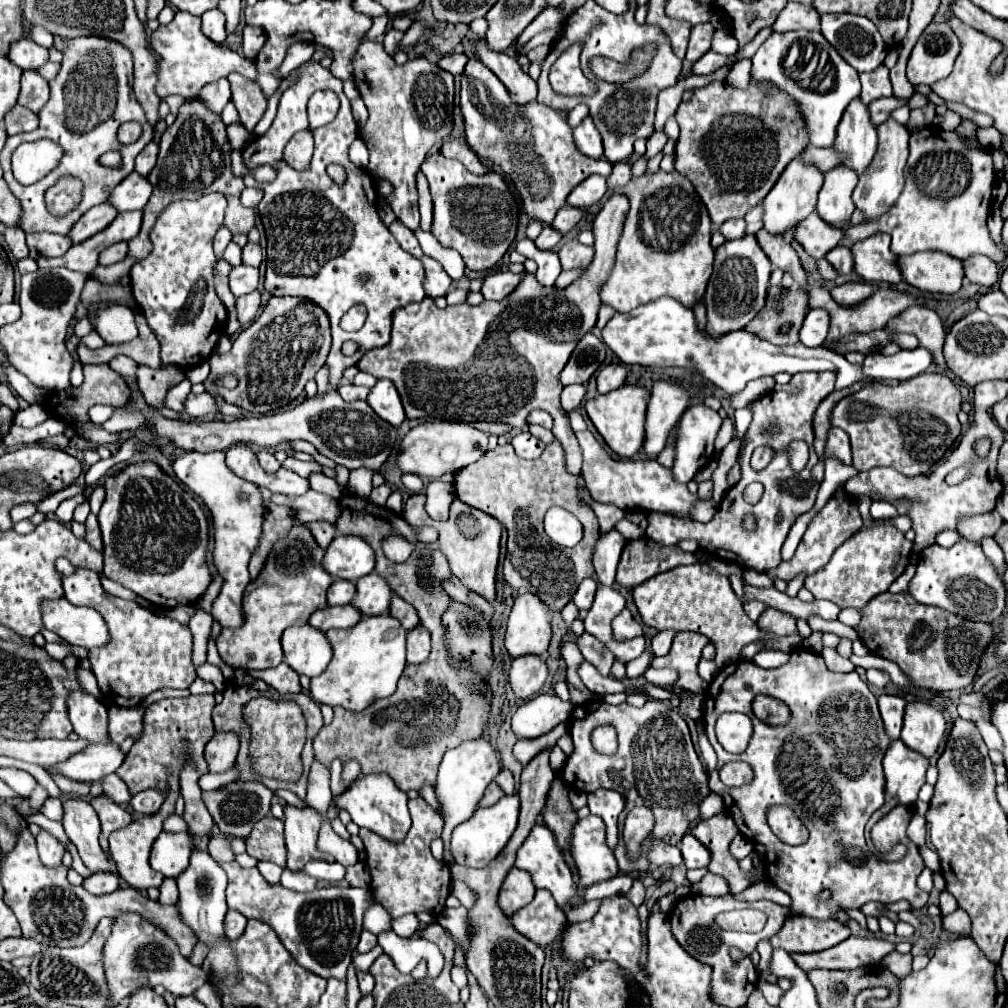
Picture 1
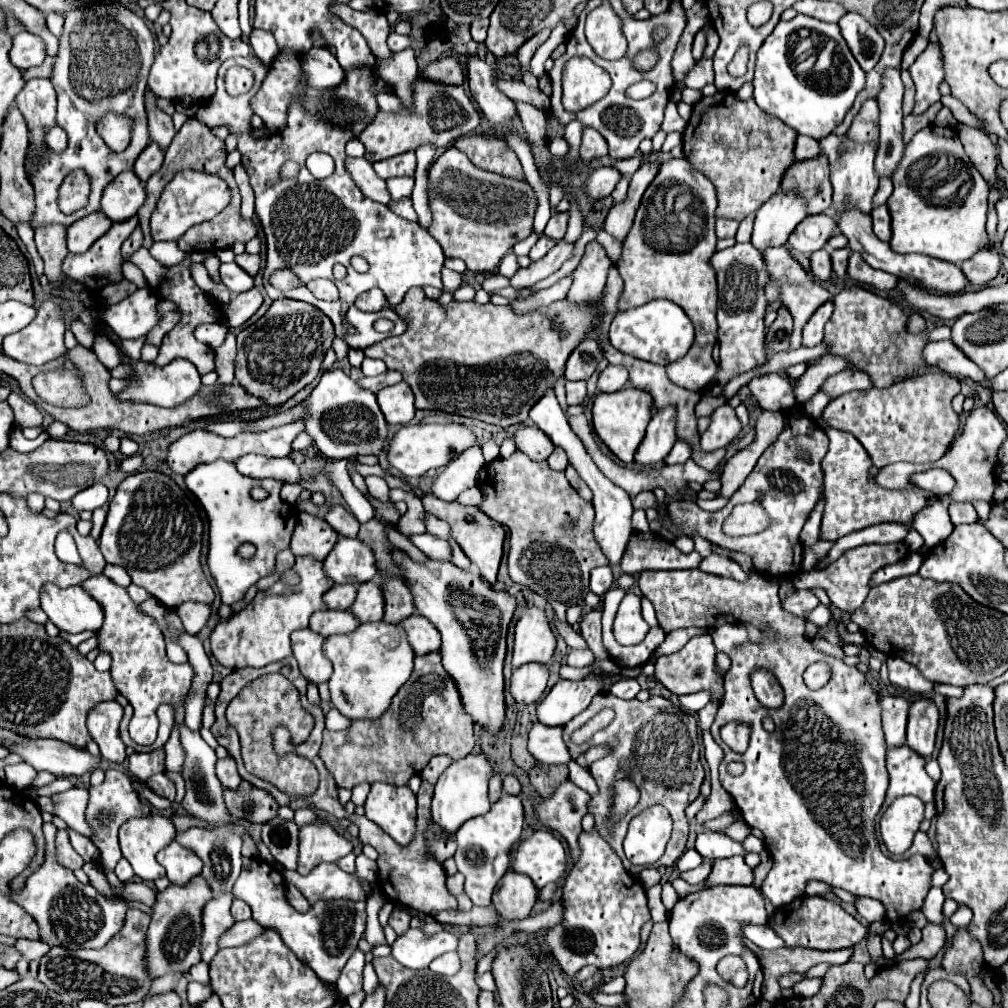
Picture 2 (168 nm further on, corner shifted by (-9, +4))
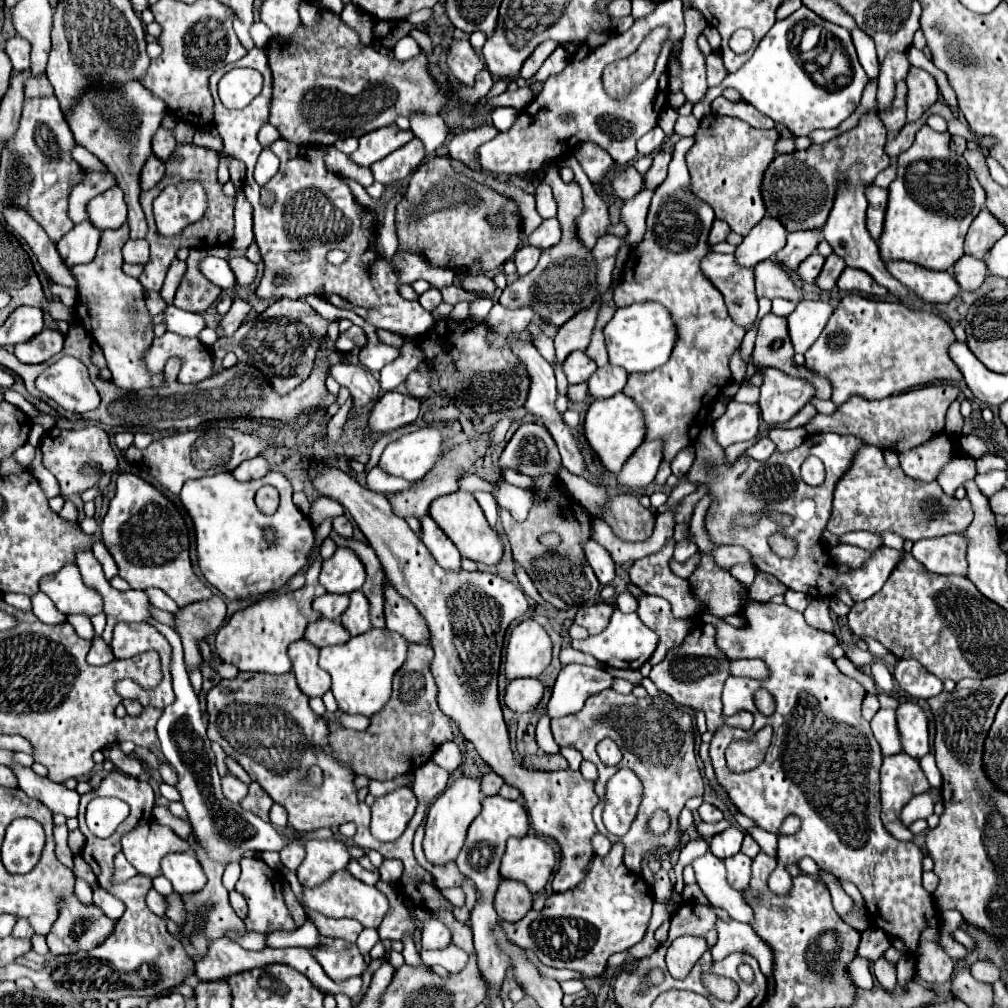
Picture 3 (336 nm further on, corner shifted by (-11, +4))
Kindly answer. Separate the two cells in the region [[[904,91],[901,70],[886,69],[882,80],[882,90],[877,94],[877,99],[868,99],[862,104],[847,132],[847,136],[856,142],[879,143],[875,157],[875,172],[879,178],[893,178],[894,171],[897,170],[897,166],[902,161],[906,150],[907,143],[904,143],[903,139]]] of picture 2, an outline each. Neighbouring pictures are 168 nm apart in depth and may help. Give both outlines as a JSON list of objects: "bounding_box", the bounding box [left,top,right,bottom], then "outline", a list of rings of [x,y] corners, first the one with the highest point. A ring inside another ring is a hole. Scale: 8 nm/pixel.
[{"bounding_box":[875,69,907,178],"outline":[[[886,69],[882,90],[877,94],[880,130],[875,172],[879,178],[893,178],[906,150],[907,143],[903,139],[904,91],[901,70]]]},{"bounding_box":[847,99,880,143],"outline":[[[868,99],[862,104],[857,116],[852,121],[852,126],[847,136],[856,142],[879,143],[879,114],[880,107],[877,99]]]}]

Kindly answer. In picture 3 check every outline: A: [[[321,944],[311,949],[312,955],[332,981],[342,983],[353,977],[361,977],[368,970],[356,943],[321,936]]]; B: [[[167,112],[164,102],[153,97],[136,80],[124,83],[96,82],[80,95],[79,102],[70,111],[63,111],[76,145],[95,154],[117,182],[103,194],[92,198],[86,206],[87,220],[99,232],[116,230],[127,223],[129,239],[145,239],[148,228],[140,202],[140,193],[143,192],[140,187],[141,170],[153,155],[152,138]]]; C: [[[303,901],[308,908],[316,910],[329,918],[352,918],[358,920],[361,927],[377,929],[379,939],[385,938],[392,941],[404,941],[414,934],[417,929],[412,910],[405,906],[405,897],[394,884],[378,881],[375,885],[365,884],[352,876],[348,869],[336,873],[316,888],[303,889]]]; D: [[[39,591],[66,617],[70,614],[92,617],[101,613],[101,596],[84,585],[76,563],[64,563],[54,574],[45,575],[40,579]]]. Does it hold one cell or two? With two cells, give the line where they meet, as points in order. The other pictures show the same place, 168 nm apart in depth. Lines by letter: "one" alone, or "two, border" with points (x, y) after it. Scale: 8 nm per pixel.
A: one
B: two, border (116, 185), (123, 193), (127, 222)
C: two, border (374, 885), (385, 895), (388, 903), (387, 912), (381, 919), (377, 929)
D: one

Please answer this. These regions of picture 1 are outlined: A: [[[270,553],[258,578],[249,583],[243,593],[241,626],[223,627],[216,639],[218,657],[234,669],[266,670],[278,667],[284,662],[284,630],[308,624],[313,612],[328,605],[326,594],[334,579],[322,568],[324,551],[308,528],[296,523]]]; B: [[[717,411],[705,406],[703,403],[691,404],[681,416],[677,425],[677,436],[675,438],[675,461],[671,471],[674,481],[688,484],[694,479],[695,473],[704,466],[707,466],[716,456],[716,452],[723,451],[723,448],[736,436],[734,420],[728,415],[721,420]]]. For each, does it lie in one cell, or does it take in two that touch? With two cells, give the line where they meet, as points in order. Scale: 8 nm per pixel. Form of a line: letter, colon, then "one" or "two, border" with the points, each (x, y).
A: one
B: two, border (722, 421), (713, 442), (716, 451)

